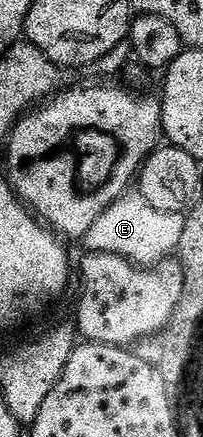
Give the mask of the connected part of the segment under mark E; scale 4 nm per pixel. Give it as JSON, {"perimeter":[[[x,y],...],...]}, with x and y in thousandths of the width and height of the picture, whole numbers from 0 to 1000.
{"perimeter":[[[626,446],[596,451],[571,465],[552,465],[453,510],[414,545],[414,565],[424,579],[547,579],[591,584],[611,593],[660,600],[704,611],[773,611],[823,595],[872,572],[887,556],[887,538],[906,538],[911,494],[897,487],[793,487],[764,474],[739,474],[729,465],[685,446]]]}

